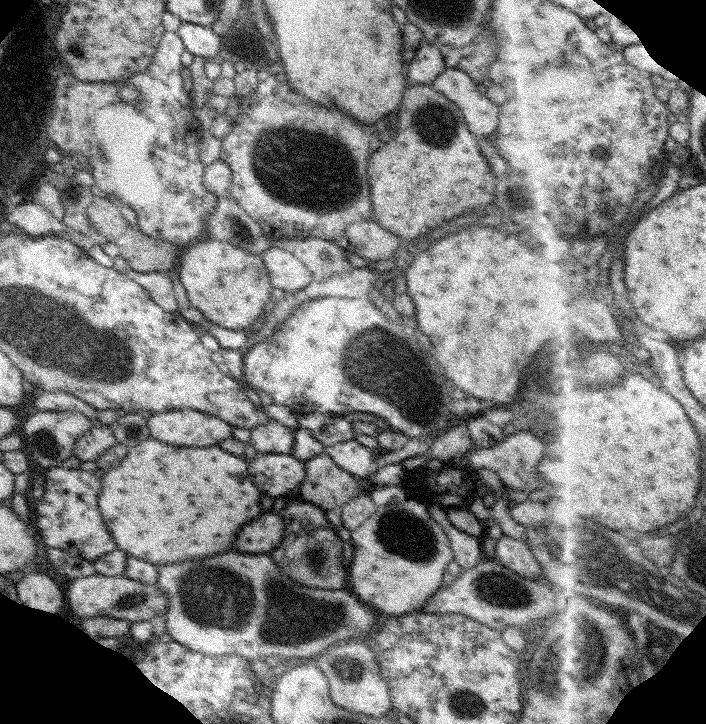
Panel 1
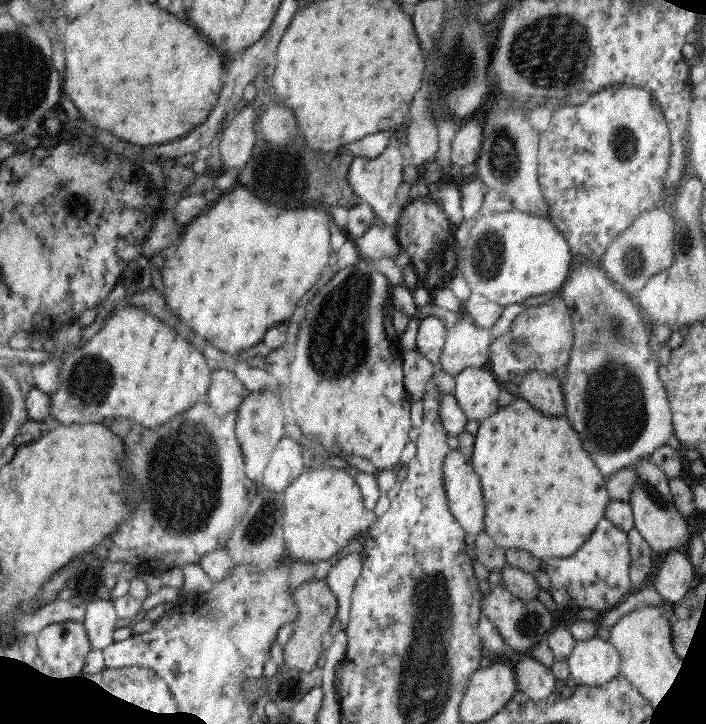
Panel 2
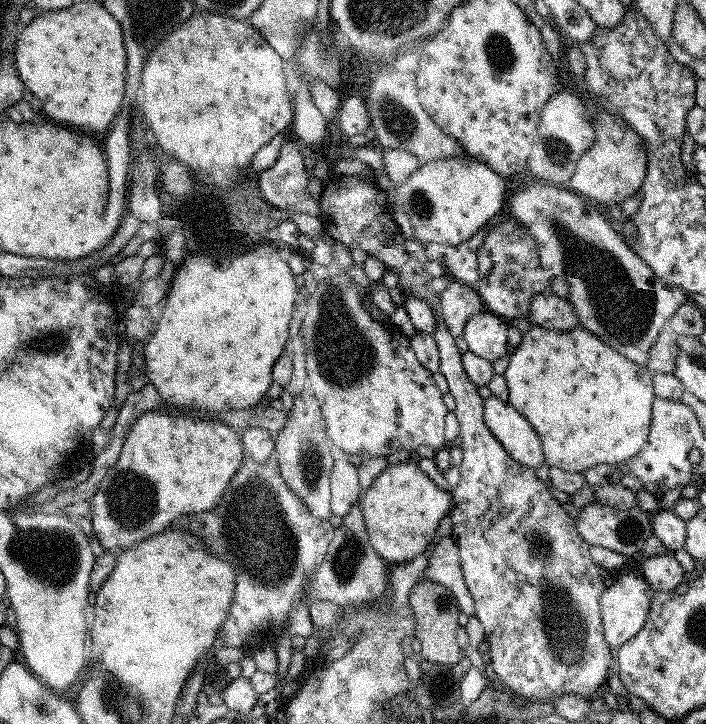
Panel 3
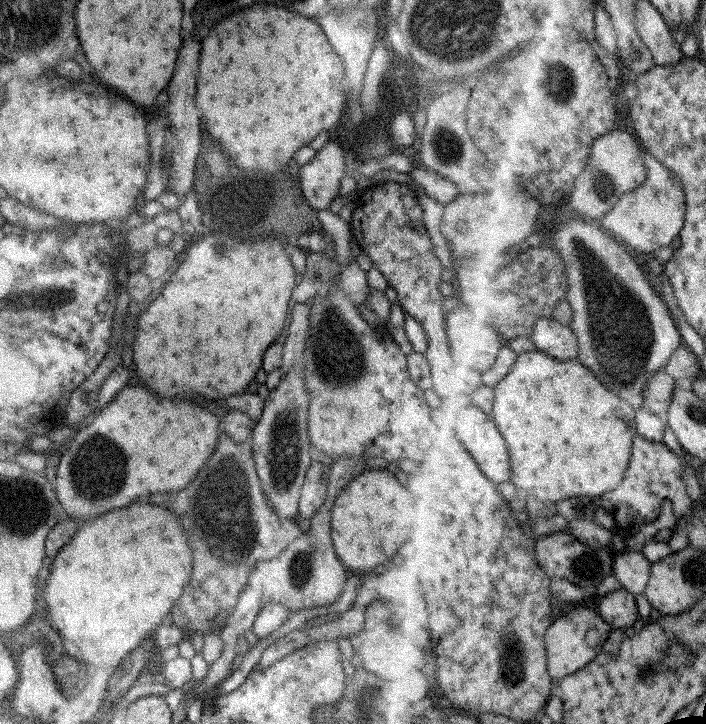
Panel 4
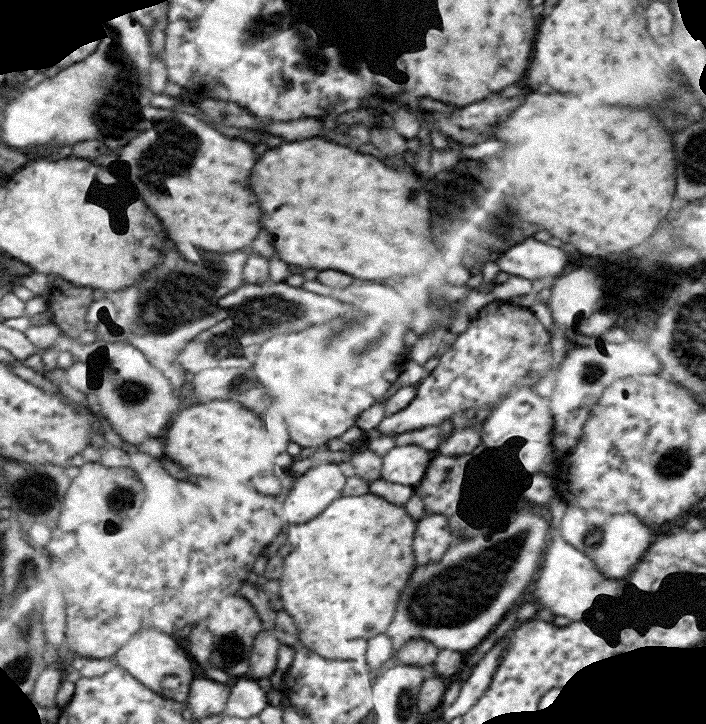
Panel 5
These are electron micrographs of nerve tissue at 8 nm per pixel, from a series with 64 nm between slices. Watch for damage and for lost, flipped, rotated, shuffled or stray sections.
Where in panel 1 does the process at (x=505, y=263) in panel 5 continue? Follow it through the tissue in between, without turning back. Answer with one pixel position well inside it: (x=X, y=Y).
(x=513, y=459)

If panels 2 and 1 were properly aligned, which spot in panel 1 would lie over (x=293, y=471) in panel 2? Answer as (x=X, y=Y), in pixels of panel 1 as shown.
(x=274, y=276)

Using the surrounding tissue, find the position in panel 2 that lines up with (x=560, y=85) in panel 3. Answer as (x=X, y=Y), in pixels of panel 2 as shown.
(x=666, y=205)

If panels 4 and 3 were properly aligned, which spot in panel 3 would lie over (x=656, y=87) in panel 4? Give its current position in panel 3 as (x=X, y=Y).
(x=598, y=46)

